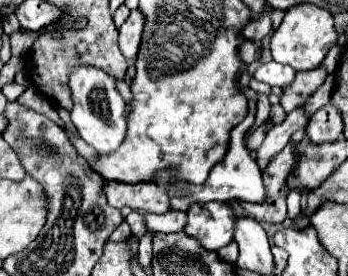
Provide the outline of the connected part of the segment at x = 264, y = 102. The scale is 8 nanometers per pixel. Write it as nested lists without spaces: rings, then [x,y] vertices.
[[[258,93],[255,123],[248,130],[259,127],[269,118],[270,107],[271,104],[268,96]]]

